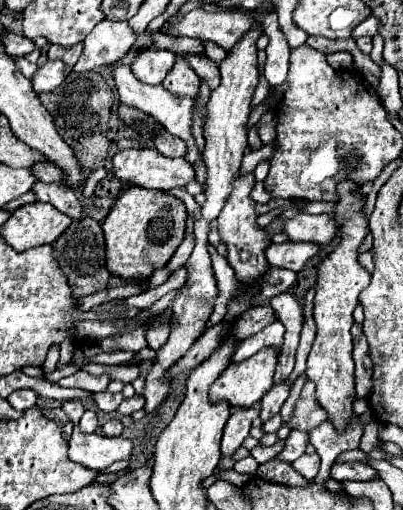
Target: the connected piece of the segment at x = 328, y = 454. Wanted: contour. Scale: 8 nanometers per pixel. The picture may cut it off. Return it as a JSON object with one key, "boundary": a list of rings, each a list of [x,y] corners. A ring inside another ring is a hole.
{"boundary":[[[325,420],[323,424],[319,424],[317,428],[313,428],[313,432],[309,432],[311,436],[311,444],[315,446],[317,454],[321,456],[321,470],[315,476],[313,484],[319,488],[325,488],[327,480],[331,478],[329,468],[333,466],[335,458],[345,452],[345,450],[355,450],[359,448],[359,438],[363,434],[363,428],[359,424],[351,424],[343,434],[339,434],[333,424],[329,420]]]}

